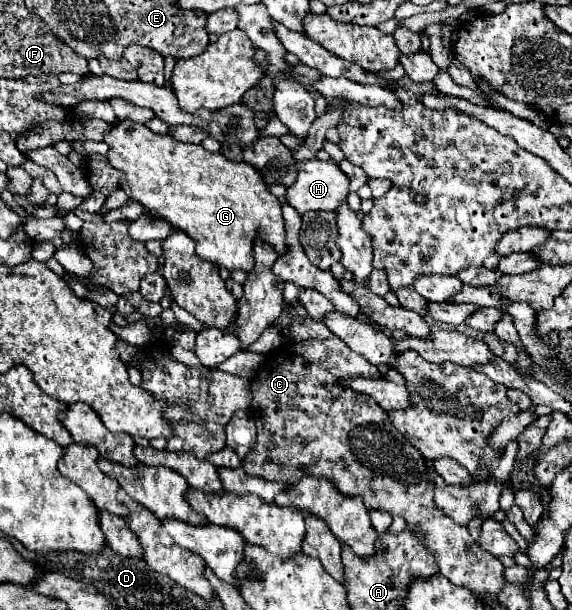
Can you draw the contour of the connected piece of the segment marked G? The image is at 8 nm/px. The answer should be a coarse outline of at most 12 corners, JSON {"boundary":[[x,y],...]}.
{"boundary":[[119,121],[121,189],[229,271],[285,253],[249,163]]}

